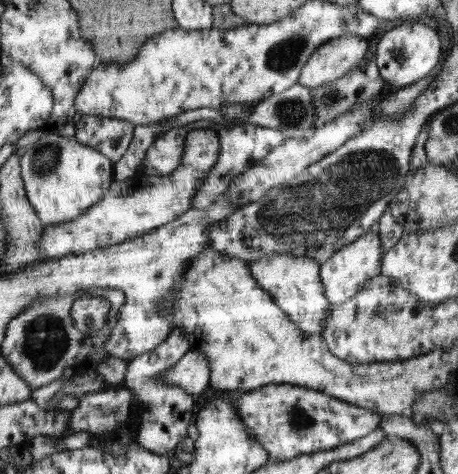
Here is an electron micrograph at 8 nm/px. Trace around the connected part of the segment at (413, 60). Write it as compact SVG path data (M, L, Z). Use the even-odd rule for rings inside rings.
M401 22L387 31L377 44L376 64L388 90L402 89L428 76L440 62L442 44L436 29L424 22Z

